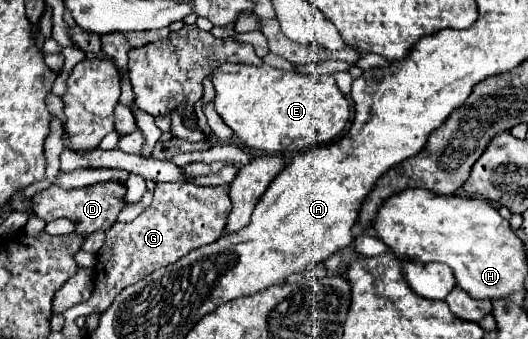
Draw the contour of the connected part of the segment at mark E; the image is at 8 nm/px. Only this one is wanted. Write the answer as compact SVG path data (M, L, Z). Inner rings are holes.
M224 63L212 73L216 97L214 107L224 123L242 139L246 147L268 151L268 153L300 153L320 143L334 141L346 127L350 117L350 103L340 93L332 75L302 75L270 65L242 65L242 63Z

